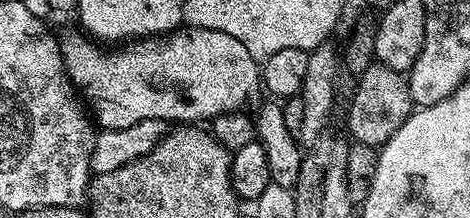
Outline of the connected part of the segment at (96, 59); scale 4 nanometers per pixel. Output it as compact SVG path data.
M184 26L160 39L141 38L113 47L116 48L113 52L107 52L104 49L107 47L101 46L87 35L79 35L63 37L60 40L60 53L73 89L82 97L101 129L134 126L143 119L208 122L223 116L225 112L243 109L243 104L255 94L256 87L259 89L262 84L261 65L250 58L250 50L246 50L246 46L238 42L238 38L222 34L222 30Z

